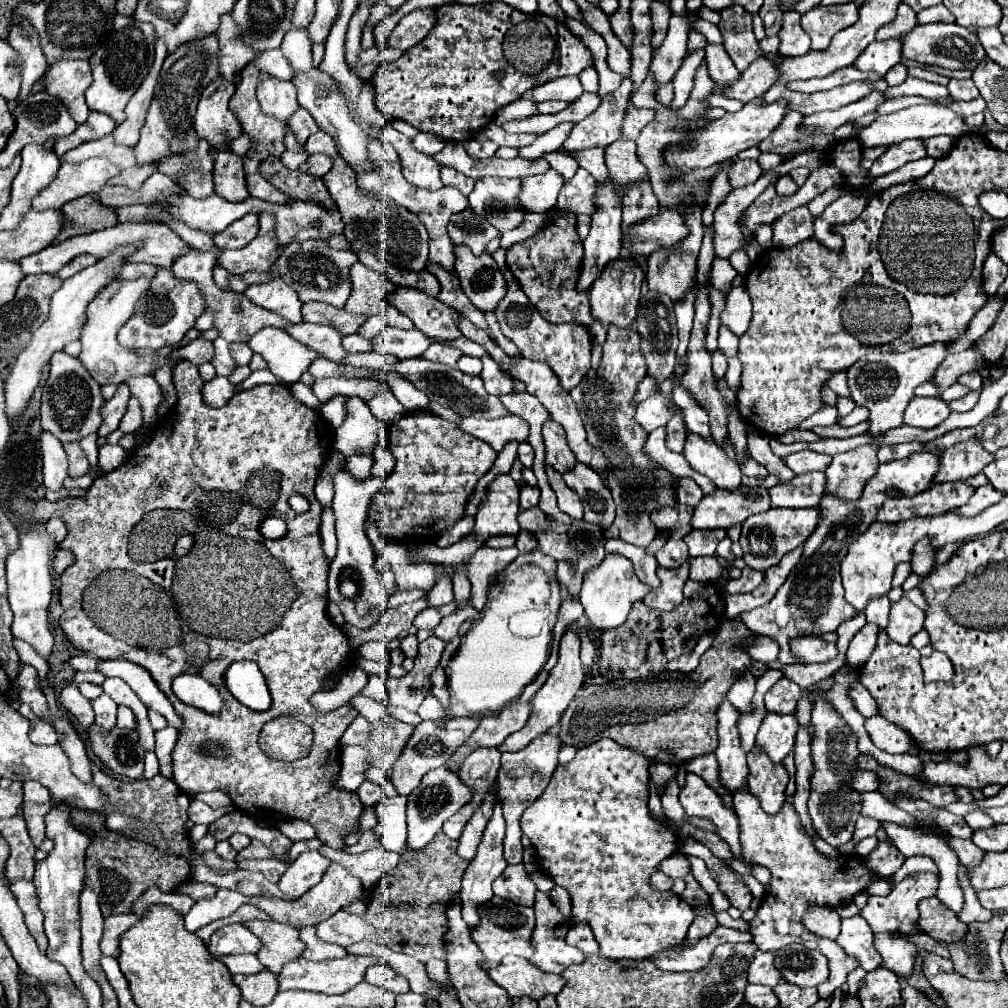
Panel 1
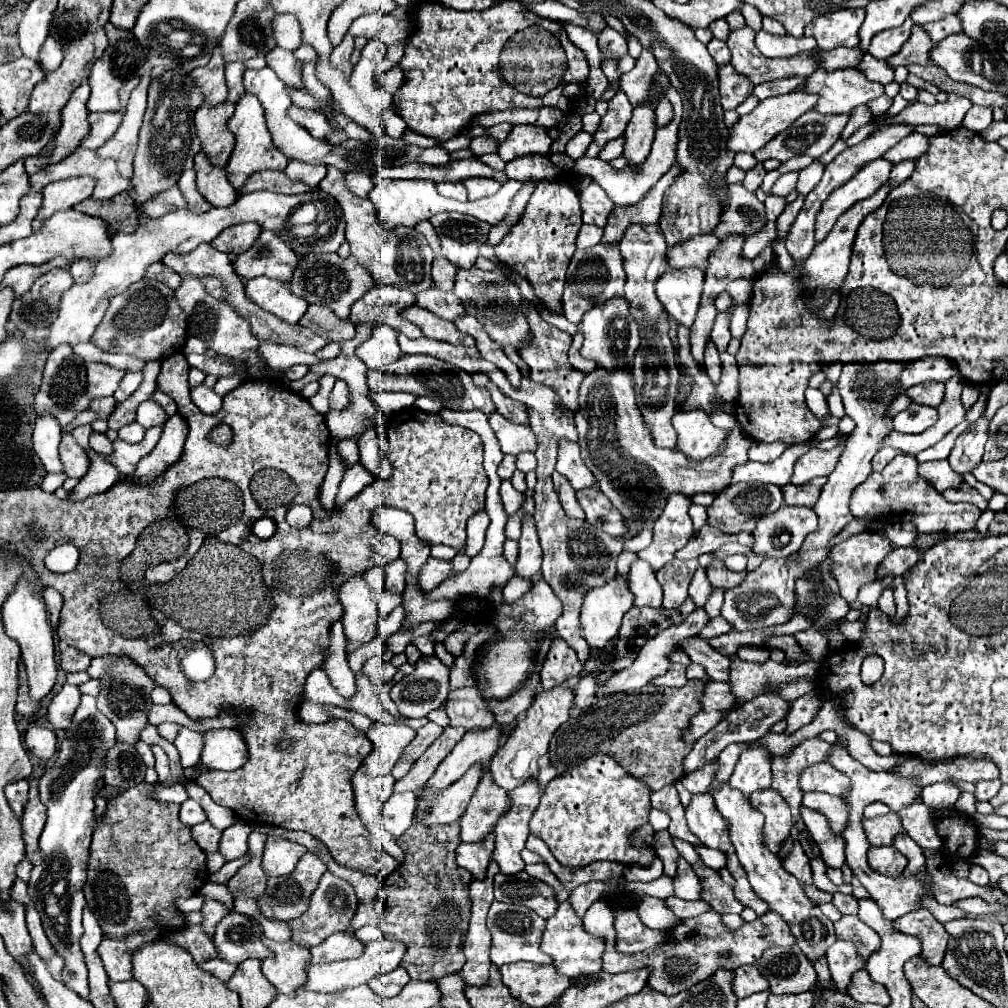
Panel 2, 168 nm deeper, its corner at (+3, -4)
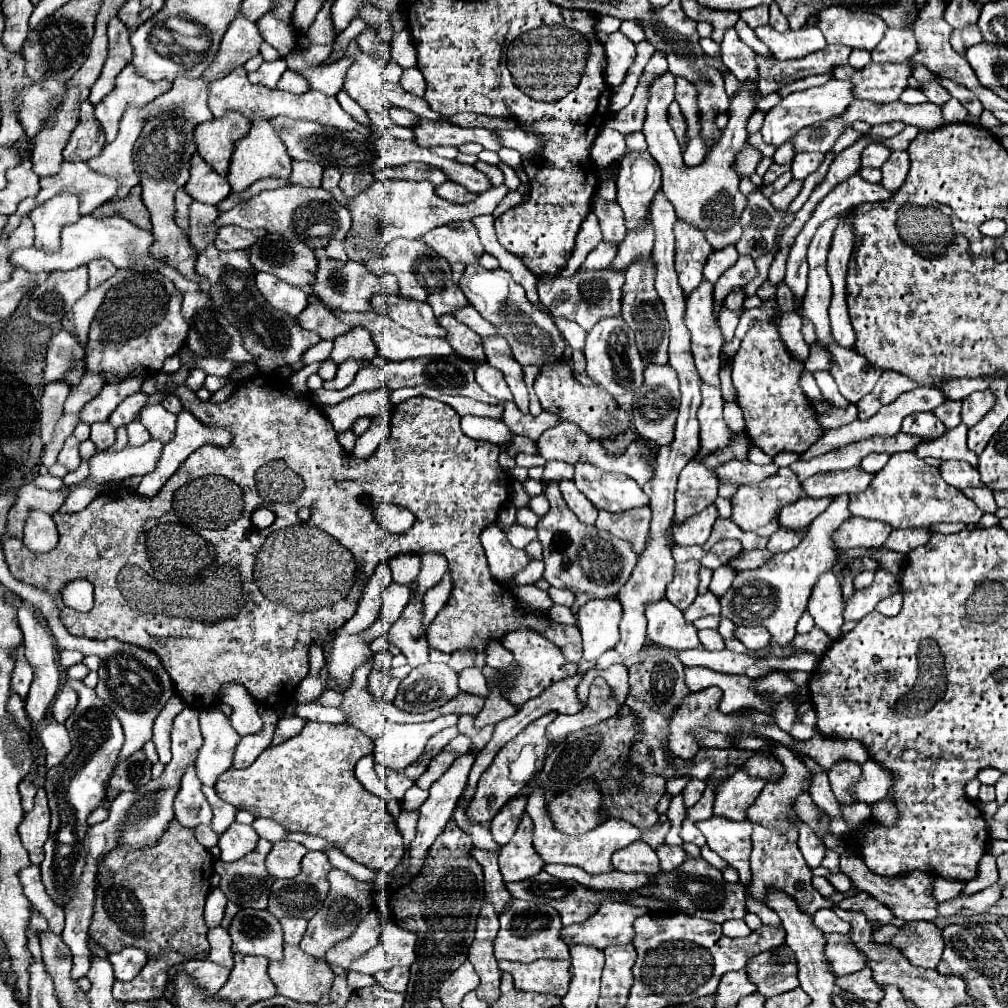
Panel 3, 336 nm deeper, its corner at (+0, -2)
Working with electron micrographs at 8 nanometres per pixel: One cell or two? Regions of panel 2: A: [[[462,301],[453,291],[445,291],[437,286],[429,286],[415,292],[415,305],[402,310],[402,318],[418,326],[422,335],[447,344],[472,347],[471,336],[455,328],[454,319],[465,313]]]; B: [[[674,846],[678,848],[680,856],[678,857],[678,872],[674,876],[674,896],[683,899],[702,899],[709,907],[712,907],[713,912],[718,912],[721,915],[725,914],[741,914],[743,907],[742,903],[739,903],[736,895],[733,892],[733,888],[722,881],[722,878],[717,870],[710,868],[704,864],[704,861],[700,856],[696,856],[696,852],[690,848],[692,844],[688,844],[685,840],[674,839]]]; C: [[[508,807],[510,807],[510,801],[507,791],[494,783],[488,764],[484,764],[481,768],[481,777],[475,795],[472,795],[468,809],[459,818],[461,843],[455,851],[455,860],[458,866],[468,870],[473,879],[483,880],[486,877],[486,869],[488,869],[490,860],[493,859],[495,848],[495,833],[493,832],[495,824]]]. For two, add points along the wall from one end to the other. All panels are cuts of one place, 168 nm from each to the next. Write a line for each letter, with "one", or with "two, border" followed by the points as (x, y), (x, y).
A: two, border (415, 305), (424, 307), (452, 321)
B: two, border (680, 855), (693, 868), (693, 872), (701, 884), (701, 898)
C: two, border (492, 831), (476, 842), (461, 843)

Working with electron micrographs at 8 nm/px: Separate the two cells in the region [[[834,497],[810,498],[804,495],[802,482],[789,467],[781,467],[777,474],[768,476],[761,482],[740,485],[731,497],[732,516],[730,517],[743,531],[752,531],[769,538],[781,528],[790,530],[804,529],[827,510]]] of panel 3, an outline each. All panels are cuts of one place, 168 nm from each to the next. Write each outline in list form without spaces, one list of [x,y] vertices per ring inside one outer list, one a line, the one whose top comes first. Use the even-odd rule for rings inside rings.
[[[781,467],[777,474],[768,476],[761,482],[740,485],[738,491],[731,497],[732,516],[730,517],[743,531],[752,531],[769,538],[781,529],[778,523],[778,513],[782,507],[793,504],[799,497],[803,497],[802,482],[789,467]]]
[[[803,495],[799,500],[782,507],[778,513],[778,523],[781,528],[790,530],[804,529],[804,526],[813,523],[813,520],[827,510],[834,497],[810,498]]]

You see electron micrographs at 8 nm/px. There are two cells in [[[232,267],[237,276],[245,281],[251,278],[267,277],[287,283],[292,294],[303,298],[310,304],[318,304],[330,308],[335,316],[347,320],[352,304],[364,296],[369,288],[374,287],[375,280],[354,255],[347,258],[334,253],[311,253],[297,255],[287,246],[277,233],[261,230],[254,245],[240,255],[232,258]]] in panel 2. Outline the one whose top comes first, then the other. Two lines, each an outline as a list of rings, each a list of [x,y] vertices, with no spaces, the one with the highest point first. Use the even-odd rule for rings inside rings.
[[[263,229],[249,250],[233,256],[232,267],[237,276],[245,281],[267,277],[288,283],[292,279],[299,257],[277,233]]]
[[[311,253],[301,255],[292,273],[292,279],[287,283],[292,294],[303,298],[310,304],[318,304],[330,308],[335,316],[347,320],[352,304],[364,296],[369,288],[374,287],[375,280],[354,255],[347,258],[334,253]]]

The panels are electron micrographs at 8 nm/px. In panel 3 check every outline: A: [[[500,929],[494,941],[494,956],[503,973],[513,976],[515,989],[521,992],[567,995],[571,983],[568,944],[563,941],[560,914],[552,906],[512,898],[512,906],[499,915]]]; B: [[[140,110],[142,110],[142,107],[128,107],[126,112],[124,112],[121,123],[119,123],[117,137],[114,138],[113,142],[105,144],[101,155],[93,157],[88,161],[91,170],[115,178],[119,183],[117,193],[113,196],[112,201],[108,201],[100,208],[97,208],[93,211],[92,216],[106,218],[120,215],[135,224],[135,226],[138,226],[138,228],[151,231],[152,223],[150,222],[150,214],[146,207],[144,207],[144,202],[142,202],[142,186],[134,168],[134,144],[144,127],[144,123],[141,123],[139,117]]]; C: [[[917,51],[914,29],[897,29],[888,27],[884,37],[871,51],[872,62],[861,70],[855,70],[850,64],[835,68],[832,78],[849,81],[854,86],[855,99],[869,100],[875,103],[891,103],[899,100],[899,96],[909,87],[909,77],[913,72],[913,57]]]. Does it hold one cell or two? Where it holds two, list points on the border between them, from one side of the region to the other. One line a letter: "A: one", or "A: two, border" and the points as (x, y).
A: two, border (569, 959), (539, 958), (529, 962), (511, 961), (508, 959), (498, 960)
B: two, border (139, 185), (135, 185), (125, 197), (112, 201)
C: two, border (912, 60), (892, 62), (872, 62)

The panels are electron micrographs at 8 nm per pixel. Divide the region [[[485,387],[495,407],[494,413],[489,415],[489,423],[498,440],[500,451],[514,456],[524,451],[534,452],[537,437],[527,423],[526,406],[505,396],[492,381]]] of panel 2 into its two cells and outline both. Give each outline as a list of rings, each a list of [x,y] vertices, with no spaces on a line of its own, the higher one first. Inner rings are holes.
[[[490,381],[485,386],[491,395],[492,403],[494,404],[495,411],[498,411],[507,420],[518,424],[526,424],[528,413],[526,406],[518,401],[512,400],[509,396],[505,396],[503,392],[498,389],[496,383]]]
[[[498,411],[489,415],[489,423],[503,454],[517,456],[524,451],[534,452],[536,450],[537,437],[535,437],[528,423],[514,423],[507,420]]]

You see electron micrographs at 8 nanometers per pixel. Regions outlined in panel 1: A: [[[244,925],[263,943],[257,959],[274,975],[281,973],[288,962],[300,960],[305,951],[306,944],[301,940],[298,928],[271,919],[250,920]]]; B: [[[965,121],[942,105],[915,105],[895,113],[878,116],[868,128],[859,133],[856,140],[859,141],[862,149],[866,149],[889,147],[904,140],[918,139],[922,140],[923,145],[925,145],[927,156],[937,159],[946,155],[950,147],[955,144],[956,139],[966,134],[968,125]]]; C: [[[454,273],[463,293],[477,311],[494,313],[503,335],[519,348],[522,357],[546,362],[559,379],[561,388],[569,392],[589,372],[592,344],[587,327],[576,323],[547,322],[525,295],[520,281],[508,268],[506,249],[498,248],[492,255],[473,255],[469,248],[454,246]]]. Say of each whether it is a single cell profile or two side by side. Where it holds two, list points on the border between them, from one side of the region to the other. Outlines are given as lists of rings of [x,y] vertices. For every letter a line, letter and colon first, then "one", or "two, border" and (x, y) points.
A: one
B: two, border (956, 138), (952, 135), (940, 134), (922, 140)
C: two, border (492, 254), (507, 284), (503, 298), (498, 303), (494, 313)

